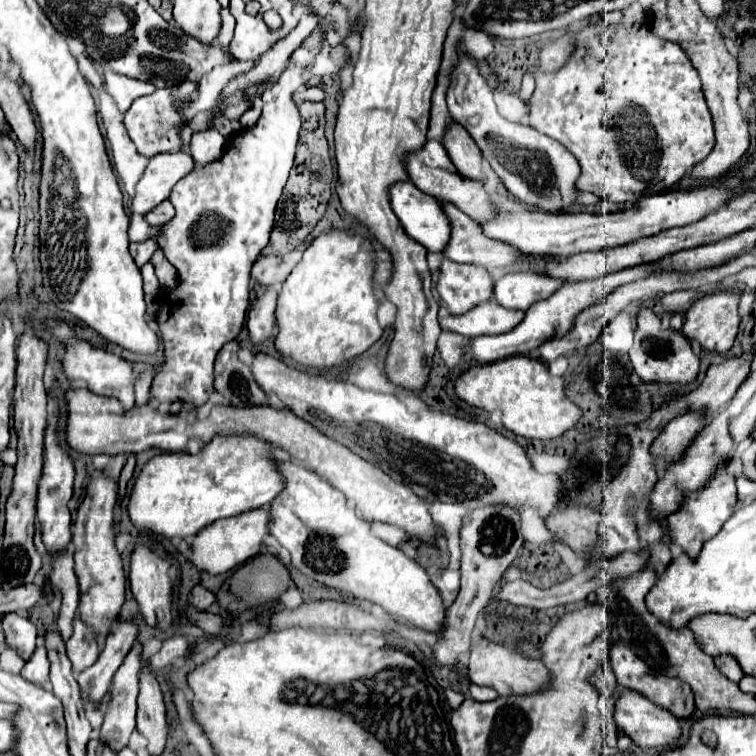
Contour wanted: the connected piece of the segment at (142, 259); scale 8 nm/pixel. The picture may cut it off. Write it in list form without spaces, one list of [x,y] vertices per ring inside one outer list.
[[[147,239],[147,241],[141,241],[141,243],[131,243],[129,245],[129,251],[131,251],[137,267],[143,267],[149,261],[149,257],[153,255],[155,249],[157,249],[157,241],[153,241],[153,239]]]

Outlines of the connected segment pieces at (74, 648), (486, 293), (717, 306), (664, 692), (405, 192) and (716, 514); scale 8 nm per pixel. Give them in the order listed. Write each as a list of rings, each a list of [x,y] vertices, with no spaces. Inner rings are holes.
[[[75,619],[75,631],[67,641],[67,657],[73,663],[73,671],[81,673],[91,667],[99,657],[99,641],[95,631],[87,629],[81,619]]]
[[[443,259],[437,291],[451,315],[461,315],[471,307],[493,299],[493,279],[487,269],[477,265],[461,265]]]
[[[721,291],[721,293],[705,295],[697,303],[693,303],[691,309],[685,313],[683,335],[689,341],[695,339],[701,345],[701,349],[715,351],[715,353],[727,353],[731,349],[733,341],[735,341],[737,327],[739,327],[737,305],[739,305],[739,295],[737,293],[725,293],[725,291]]]
[[[617,643],[617,645],[613,645],[609,649],[609,659],[611,659],[613,671],[615,671],[617,683],[621,687],[631,689],[631,691],[639,691],[643,697],[647,697],[655,705],[671,711],[679,719],[689,719],[693,715],[695,701],[693,701],[693,691],[691,691],[691,687],[687,687],[687,683],[683,683],[681,679],[667,677],[667,675],[659,675],[659,673],[651,671],[651,667],[647,667],[645,661],[641,661],[639,657],[635,657],[635,653],[631,649],[627,649],[623,643]]]
[[[411,181],[395,183],[389,189],[389,193],[391,193],[393,211],[399,217],[401,225],[405,227],[407,235],[413,237],[415,241],[419,241],[427,251],[443,253],[443,249],[447,247],[447,239],[451,237],[451,221],[447,221],[447,213],[443,211],[439,199],[431,197],[431,195],[427,195],[423,191],[419,191]]]
[[[723,467],[715,473],[711,483],[707,487],[703,487],[703,491],[697,491],[695,495],[687,495],[687,503],[683,503],[683,507],[677,513],[669,515],[667,523],[669,523],[671,541],[675,545],[681,545],[687,555],[695,557],[695,553],[699,553],[699,547],[703,547],[703,543],[707,539],[711,539],[719,531],[719,527],[731,517],[731,507],[735,503],[737,503],[735,477],[727,475],[725,467]]]

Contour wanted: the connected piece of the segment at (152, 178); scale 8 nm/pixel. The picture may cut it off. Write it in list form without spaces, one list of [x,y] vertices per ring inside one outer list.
[[[185,151],[155,155],[149,161],[141,181],[137,183],[137,193],[133,197],[131,209],[141,215],[149,213],[153,207],[165,201],[173,185],[185,175],[189,175],[193,169],[195,169],[195,161]]]

